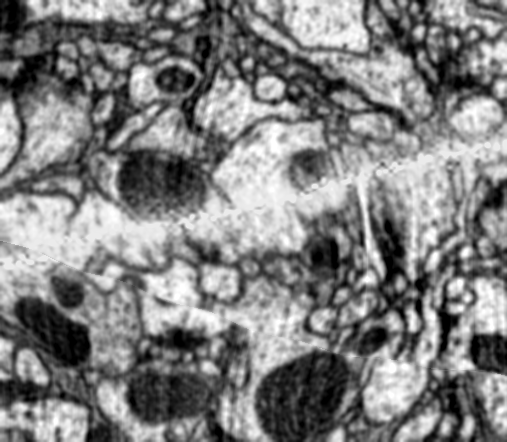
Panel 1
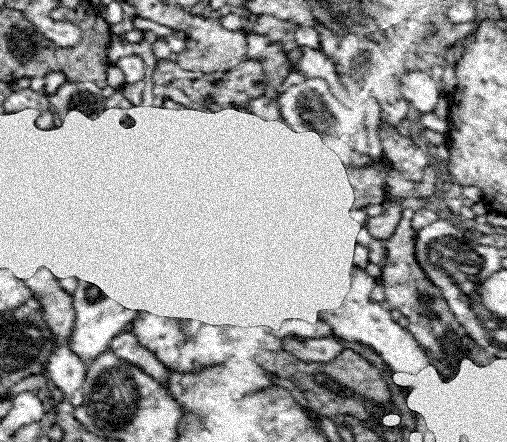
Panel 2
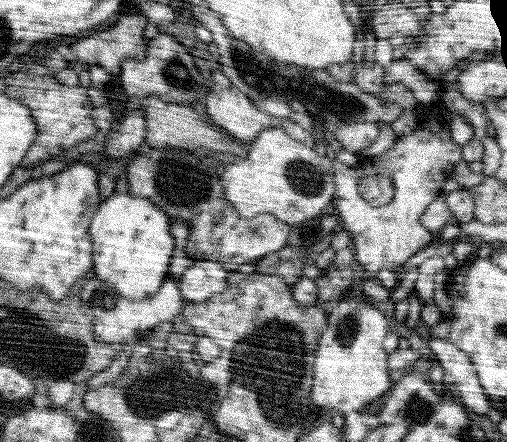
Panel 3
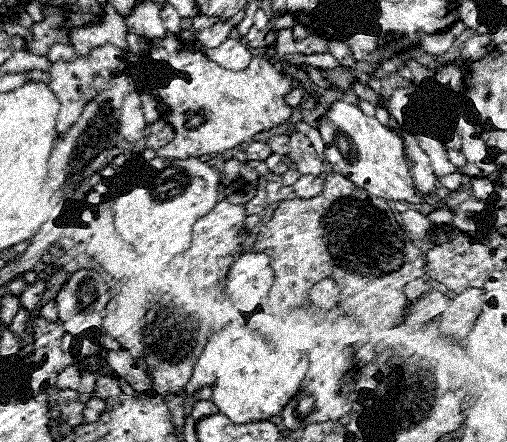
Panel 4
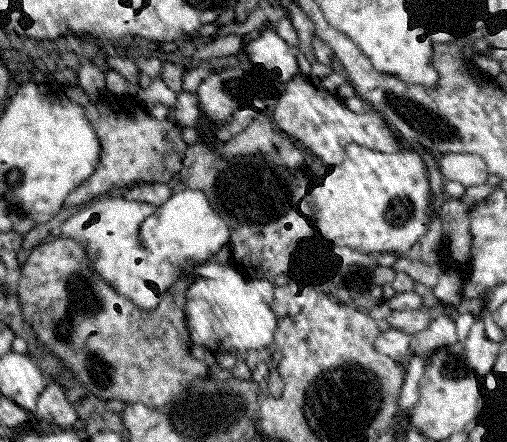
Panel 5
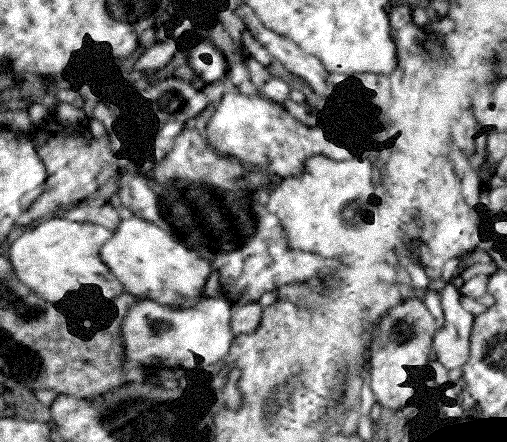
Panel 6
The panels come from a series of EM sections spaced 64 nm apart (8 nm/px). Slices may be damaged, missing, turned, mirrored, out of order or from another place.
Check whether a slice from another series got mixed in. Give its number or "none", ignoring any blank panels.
2

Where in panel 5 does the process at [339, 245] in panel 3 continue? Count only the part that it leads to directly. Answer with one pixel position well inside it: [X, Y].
[404, 283]

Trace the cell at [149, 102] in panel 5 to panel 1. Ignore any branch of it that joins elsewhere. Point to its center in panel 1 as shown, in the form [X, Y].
[102, 77]

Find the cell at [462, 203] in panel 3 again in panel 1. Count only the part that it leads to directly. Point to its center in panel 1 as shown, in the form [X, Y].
[480, 196]

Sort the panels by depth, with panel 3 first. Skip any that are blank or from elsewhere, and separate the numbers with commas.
3, 4, 1, 6, 5

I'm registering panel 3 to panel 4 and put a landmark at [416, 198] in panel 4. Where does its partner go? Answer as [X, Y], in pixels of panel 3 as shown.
[357, 433]

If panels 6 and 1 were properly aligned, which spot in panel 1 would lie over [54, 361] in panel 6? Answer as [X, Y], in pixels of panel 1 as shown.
[91, 341]

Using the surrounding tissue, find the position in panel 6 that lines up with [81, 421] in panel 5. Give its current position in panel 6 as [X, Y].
[7, 410]

